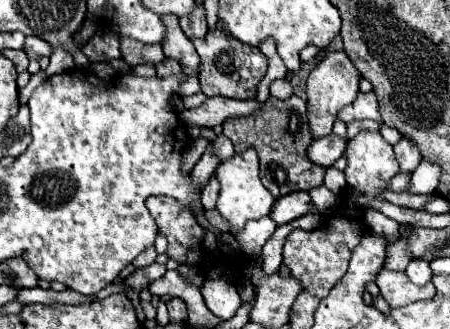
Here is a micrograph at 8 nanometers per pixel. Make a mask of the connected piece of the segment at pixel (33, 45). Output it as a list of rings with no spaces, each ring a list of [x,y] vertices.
[[[28,36],[28,38],[26,38],[24,52],[26,52],[28,58],[30,58],[28,72],[30,72],[30,74],[36,74],[36,72],[40,70],[40,66],[38,66],[38,56],[40,56],[40,54],[50,54],[50,44],[44,42],[44,40],[38,38],[38,36]]]

